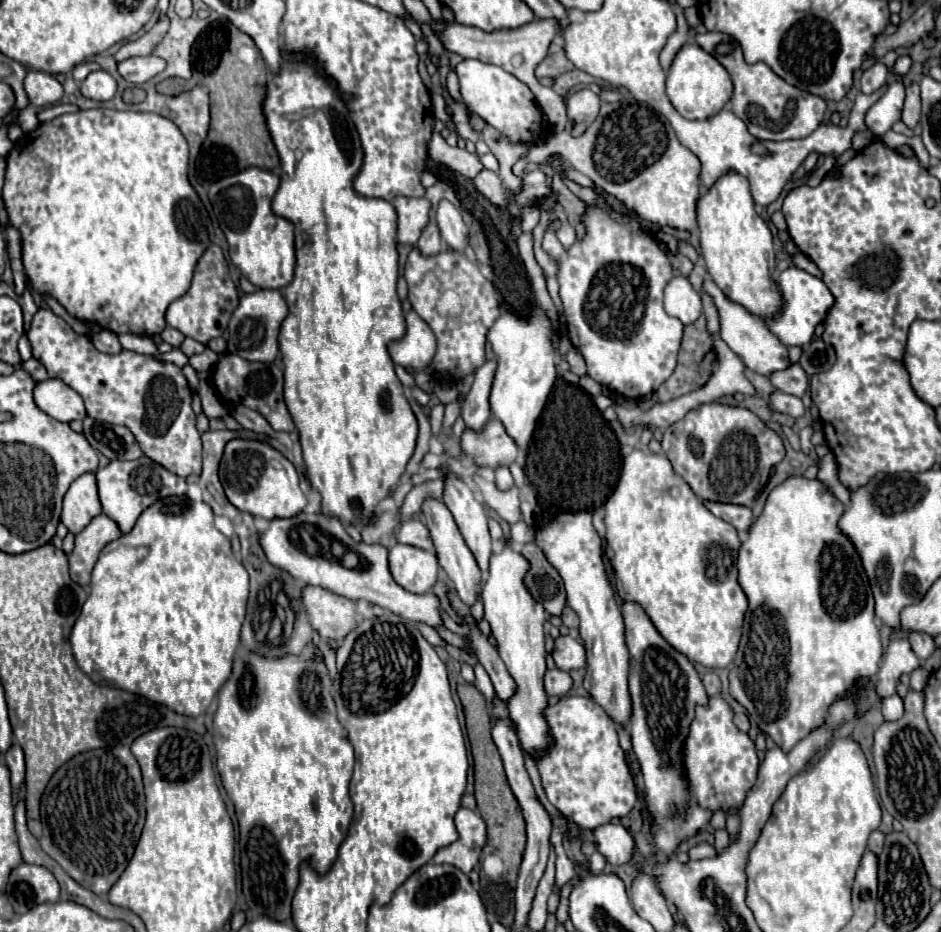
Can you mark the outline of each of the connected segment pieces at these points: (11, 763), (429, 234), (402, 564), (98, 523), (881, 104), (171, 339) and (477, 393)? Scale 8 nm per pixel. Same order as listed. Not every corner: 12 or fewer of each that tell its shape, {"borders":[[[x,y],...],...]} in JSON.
{"borders":[[[18,744],[4,760],[12,774],[12,788],[18,792],[24,782],[24,752]],[[430,214],[430,222],[422,230],[418,248],[432,256],[440,252],[440,230]],[[408,544],[390,548],[396,584],[426,594],[438,578],[436,554]],[[106,514],[96,516],[68,556],[70,578],[90,584],[100,550],[122,532]],[[892,82],[866,112],[866,128],[884,136],[900,120],[904,84]],[[170,328],[162,330],[162,340],[172,344],[174,348],[184,342],[180,330]],[[496,360],[476,370],[462,406],[468,428],[492,418],[490,396]]]}

